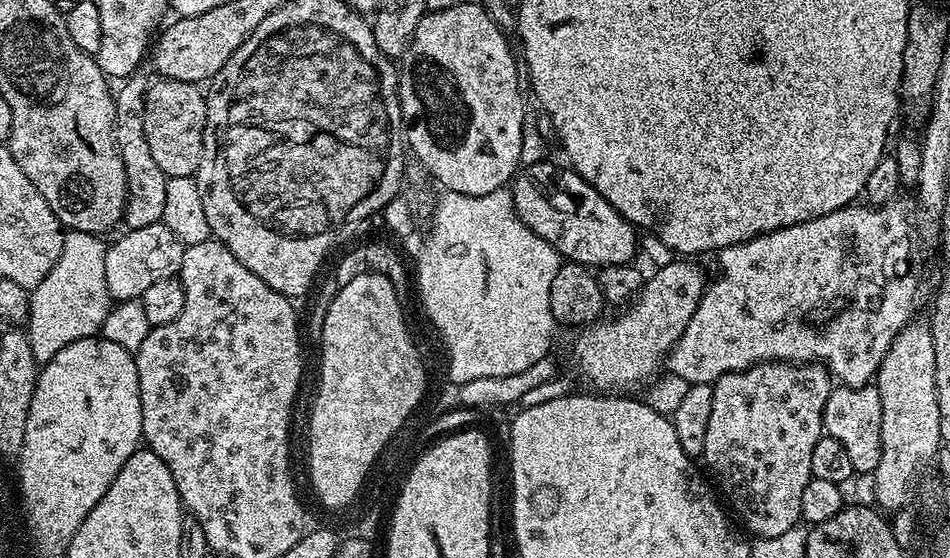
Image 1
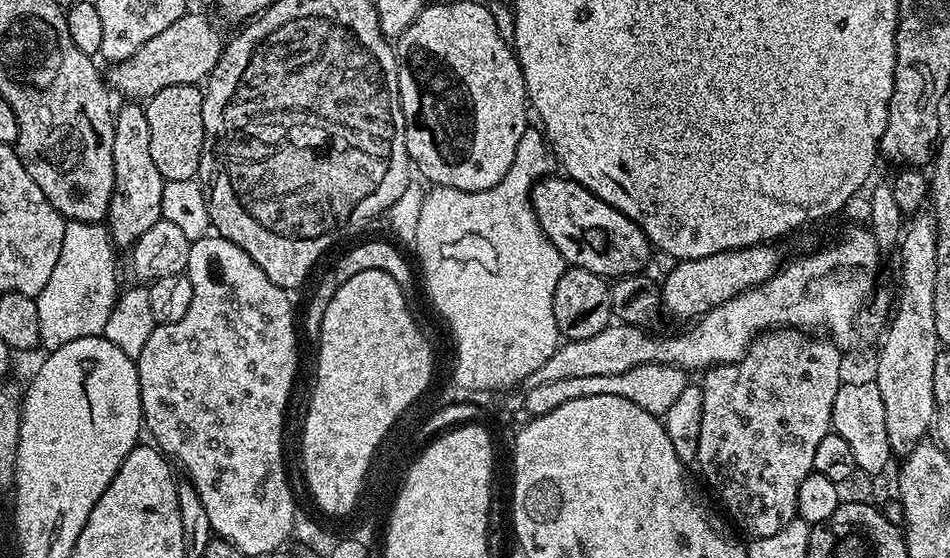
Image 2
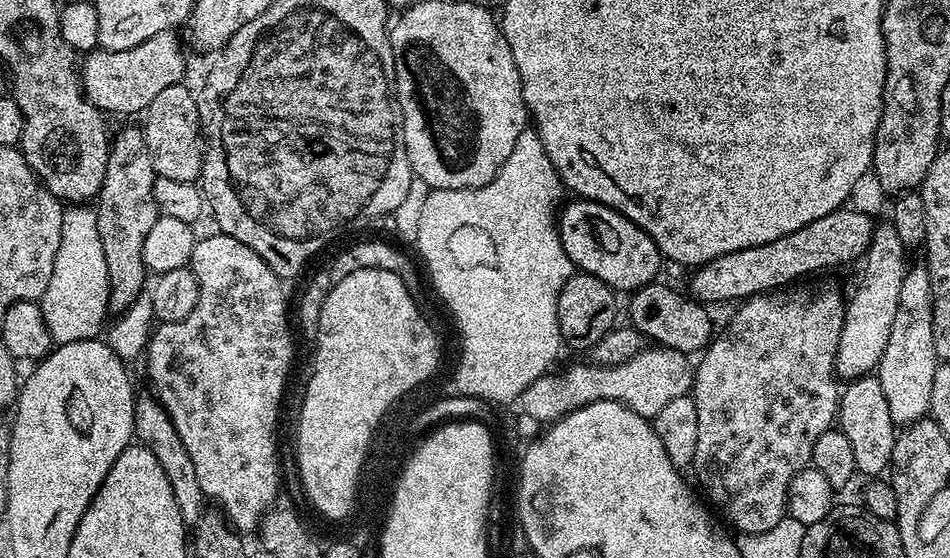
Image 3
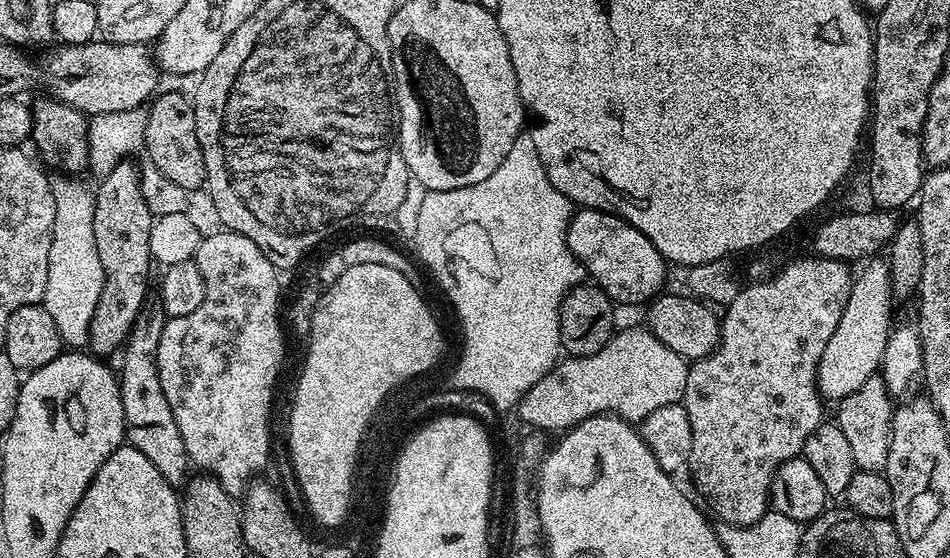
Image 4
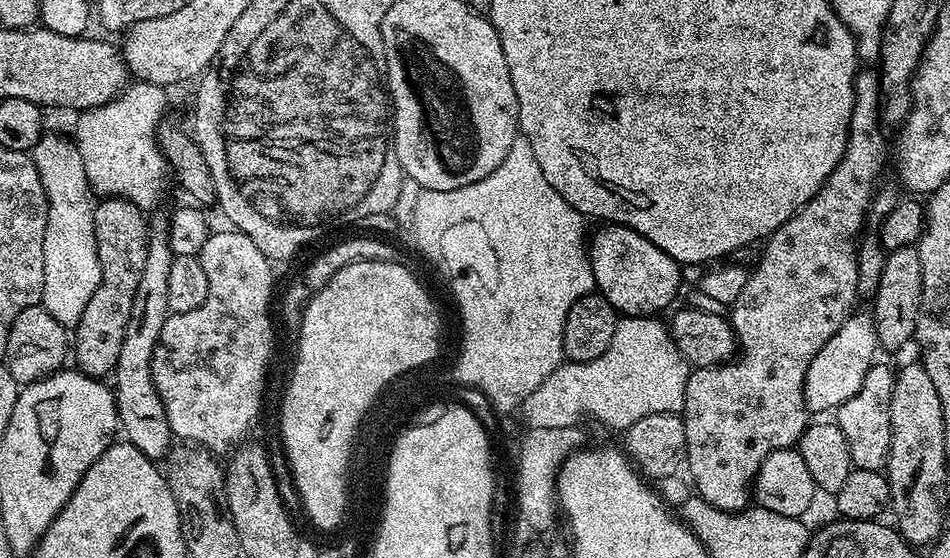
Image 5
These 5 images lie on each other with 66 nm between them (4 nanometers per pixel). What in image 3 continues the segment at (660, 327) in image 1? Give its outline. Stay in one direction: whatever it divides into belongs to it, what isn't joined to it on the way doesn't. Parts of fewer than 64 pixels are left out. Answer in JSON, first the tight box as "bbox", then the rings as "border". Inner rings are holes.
{"bbox":[687,206,874,306],"border":[[[852,206],[836,208],[822,218],[814,218],[802,230],[774,238],[762,246],[750,246],[746,250],[734,250],[718,259],[699,265],[696,272],[687,277],[687,291],[692,299],[705,306],[720,304],[723,300],[743,302],[750,296],[772,294],[789,287],[791,280],[820,272],[823,268],[836,268],[839,264],[859,261],[870,246],[874,220],[864,212],[855,212]]]}

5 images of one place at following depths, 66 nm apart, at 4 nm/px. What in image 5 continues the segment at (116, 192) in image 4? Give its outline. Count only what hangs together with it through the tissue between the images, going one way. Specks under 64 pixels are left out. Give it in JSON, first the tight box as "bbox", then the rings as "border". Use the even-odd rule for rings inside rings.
{"bbox":[74,196,150,377],"border":[[[120,196],[101,199],[94,210],[94,238],[102,278],[98,290],[94,290],[94,298],[86,302],[86,310],[82,310],[82,318],[74,329],[75,367],[86,376],[107,377],[107,372],[109,375],[118,362],[118,350],[122,350],[126,322],[130,322],[134,294],[142,278],[142,266],[146,266],[150,220],[144,216],[147,216],[145,209]]]}

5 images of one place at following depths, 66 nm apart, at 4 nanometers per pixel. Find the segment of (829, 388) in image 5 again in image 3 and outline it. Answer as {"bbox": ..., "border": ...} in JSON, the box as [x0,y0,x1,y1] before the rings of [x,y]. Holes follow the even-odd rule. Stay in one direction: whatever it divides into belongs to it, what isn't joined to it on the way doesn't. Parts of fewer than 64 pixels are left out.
{"bbox":[835,220,907,380],"border":[[[890,220],[880,221],[873,227],[870,246],[862,258],[864,268],[860,282],[845,303],[842,334],[839,335],[835,356],[837,375],[844,380],[869,375],[881,360],[890,338],[890,329],[897,313],[902,278],[907,272],[906,249]]]}

